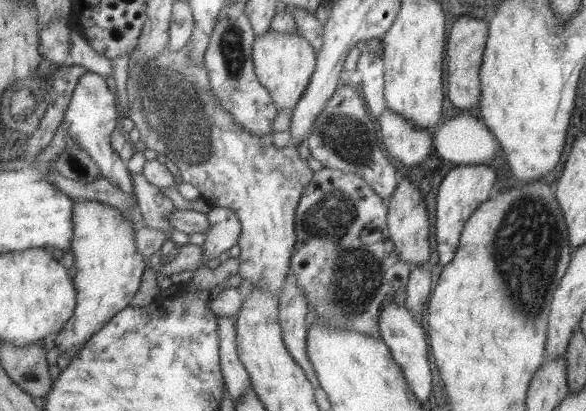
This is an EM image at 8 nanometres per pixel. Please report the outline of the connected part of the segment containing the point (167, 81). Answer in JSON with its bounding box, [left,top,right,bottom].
[127,42,314,297]

